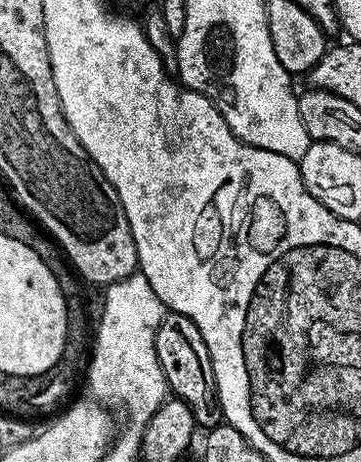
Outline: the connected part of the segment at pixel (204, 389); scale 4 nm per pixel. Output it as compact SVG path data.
M163 314L156 333L156 357L160 361L167 388L173 398L183 399L190 406L195 424L202 429L223 426L222 408L218 406L218 386L214 384L212 357L194 322L183 315Z

